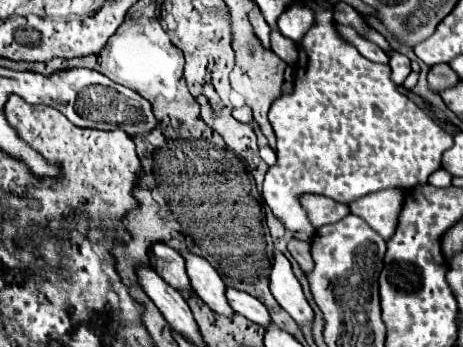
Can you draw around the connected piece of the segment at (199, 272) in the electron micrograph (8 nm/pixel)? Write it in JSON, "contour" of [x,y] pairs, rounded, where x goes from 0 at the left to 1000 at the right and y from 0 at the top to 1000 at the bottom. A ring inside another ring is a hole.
{"contour":[[[389,726],[389,738],[402,755],[402,790],[415,813],[415,836],[471,905],[479,911],[501,911],[505,893],[497,888],[484,841],[488,824],[475,801],[475,790],[458,772],[458,761],[415,726]]]}

